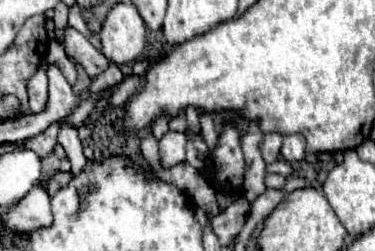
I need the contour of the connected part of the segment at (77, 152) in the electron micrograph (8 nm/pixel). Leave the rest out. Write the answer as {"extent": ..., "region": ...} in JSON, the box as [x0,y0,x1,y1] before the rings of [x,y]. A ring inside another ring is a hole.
{"extent":[59,125,87,175],"region":[[[63,125],[59,131],[59,143],[63,145],[63,149],[71,161],[71,173],[79,175],[85,169],[87,159],[83,155],[83,147],[81,147],[81,139],[77,135],[77,129],[73,129],[71,125]]]}

